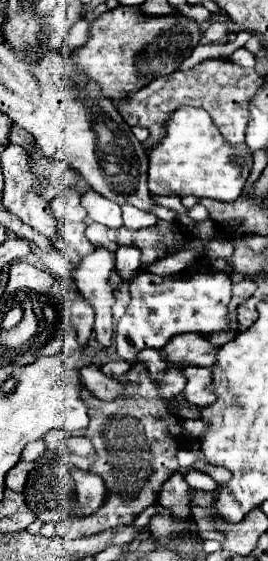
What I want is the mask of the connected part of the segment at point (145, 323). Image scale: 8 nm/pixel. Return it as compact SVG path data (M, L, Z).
M211 270L211 272L197 272L191 276L155 276L149 272L139 272L137 278L129 286L131 292L131 304L127 306L127 312L117 322L117 354L127 360L135 362L135 356L145 348L163 348L173 336L195 332L195 334L213 334L227 330L229 326L229 312L227 304L231 300L231 276L223 270Z

